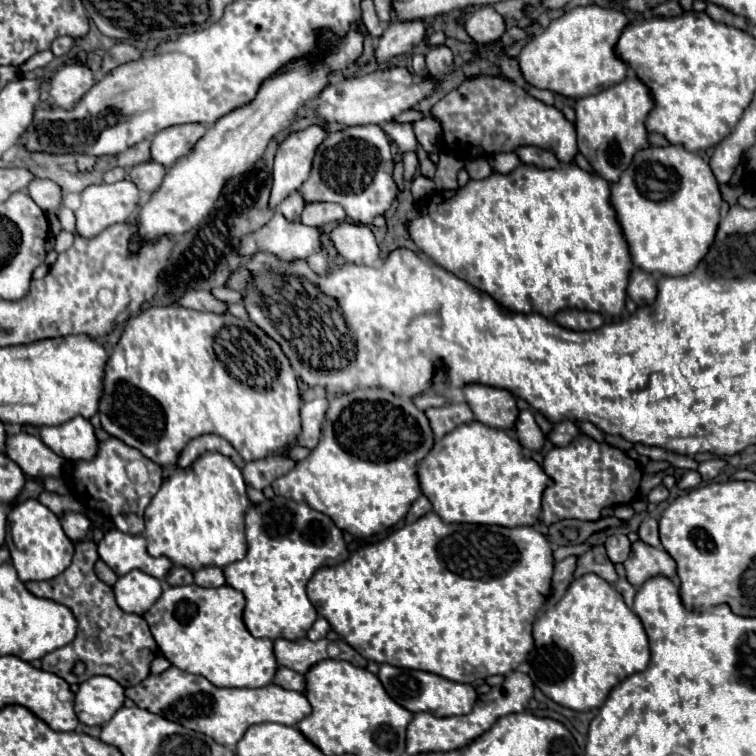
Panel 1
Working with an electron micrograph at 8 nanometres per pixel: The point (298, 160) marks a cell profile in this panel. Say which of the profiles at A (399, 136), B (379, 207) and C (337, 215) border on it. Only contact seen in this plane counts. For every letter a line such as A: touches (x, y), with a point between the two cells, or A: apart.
A: apart
B: touches (311, 162)
C: apart

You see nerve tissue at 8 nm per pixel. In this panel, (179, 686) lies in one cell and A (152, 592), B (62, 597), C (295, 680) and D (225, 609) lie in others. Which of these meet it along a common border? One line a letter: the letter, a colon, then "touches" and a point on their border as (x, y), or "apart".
A: apart
B: touches (139, 682)
C: touches (288, 689)
D: touches (218, 685)

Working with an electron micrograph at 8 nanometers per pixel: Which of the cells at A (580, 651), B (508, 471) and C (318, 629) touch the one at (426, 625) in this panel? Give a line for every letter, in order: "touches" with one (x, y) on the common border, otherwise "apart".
A: touches (532, 631)
B: touches (480, 523)
C: touches (326, 620)

